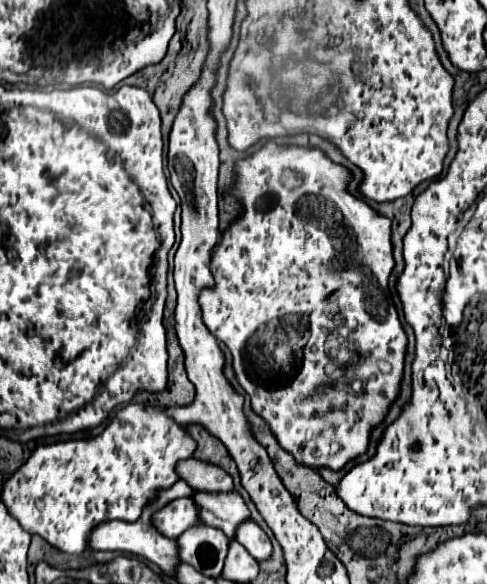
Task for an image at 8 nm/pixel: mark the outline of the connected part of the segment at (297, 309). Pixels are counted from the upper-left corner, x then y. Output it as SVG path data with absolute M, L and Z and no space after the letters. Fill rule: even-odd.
M268 142L264 148L254 152L252 156L248 156L244 160L238 160L236 172L238 172L238 182L230 192L238 200L242 200L246 212L244 212L242 218L232 222L232 226L224 232L222 242L212 252L212 266L210 268L214 272L216 286L202 290L202 294L198 298L198 302L202 306L204 324L208 326L208 330L220 342L224 342L230 348L230 352L234 356L232 366L236 370L240 386L252 398L252 408L270 424L270 430L278 438L280 446L284 450L292 452L294 458L298 462L304 462L306 466L312 466L312 468L328 466L332 470L340 470L348 460L366 452L370 430L376 424L382 422L382 418L388 412L388 406L394 402L394 398L398 396L398 390L400 390L400 380L402 380L402 370L404 370L404 354L406 354L406 332L400 324L396 306L394 306L390 290L388 290L388 276L394 268L392 242L390 242L390 220L376 214L360 198L354 198L352 194L348 194L346 184L350 180L350 172L346 168L334 164L332 160L328 160L324 156L324 152L320 152L320 150L298 148L298 146L284 148L284 146L276 146L274 142ZM342 336L348 336L348 338L354 336L354 342L362 342L360 344L362 348L356 346L356 352L360 352L360 354L352 354L352 356L358 358L356 362L352 362L348 366L342 366L342 368L334 366L334 370L330 372L330 370L326 370L324 364L326 364L332 348L338 346L338 350L342 350L340 348L340 338ZM378 362L388 362L392 366L392 370L382 372Z

